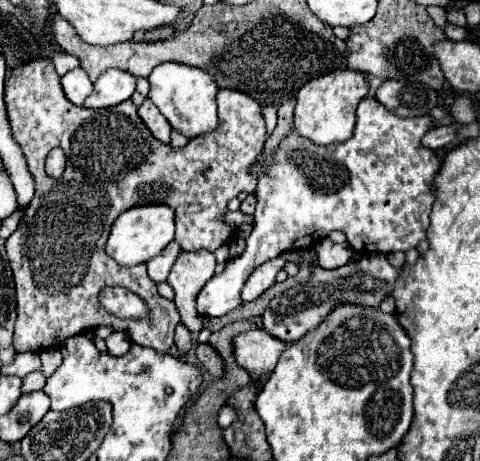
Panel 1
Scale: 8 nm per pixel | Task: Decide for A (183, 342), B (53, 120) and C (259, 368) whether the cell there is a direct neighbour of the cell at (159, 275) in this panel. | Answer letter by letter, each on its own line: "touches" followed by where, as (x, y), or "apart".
A: apart
B: touches (148, 275)
C: apart

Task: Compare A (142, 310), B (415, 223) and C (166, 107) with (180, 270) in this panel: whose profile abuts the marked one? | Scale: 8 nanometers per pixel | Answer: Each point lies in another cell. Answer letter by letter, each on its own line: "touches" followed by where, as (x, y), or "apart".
A: apart
B: touches (198, 296)
C: apart

